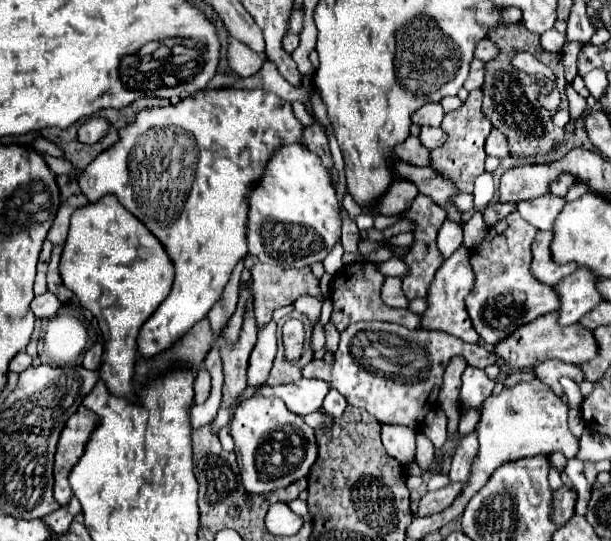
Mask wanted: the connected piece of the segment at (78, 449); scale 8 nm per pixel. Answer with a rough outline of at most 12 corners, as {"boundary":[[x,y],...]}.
{"boundary":[[79,408],[65,424],[54,460],[54,498],[73,498],[69,472],[99,416]]}

